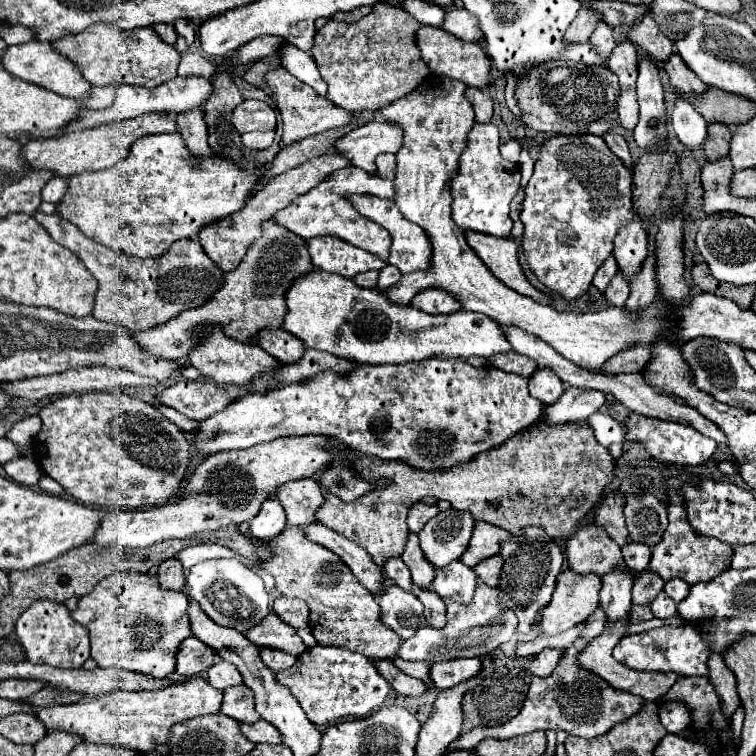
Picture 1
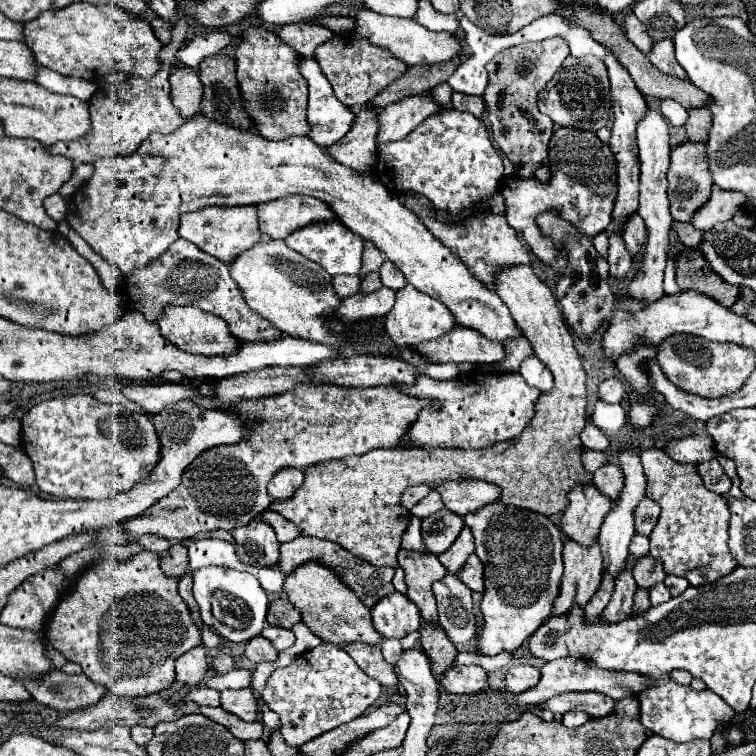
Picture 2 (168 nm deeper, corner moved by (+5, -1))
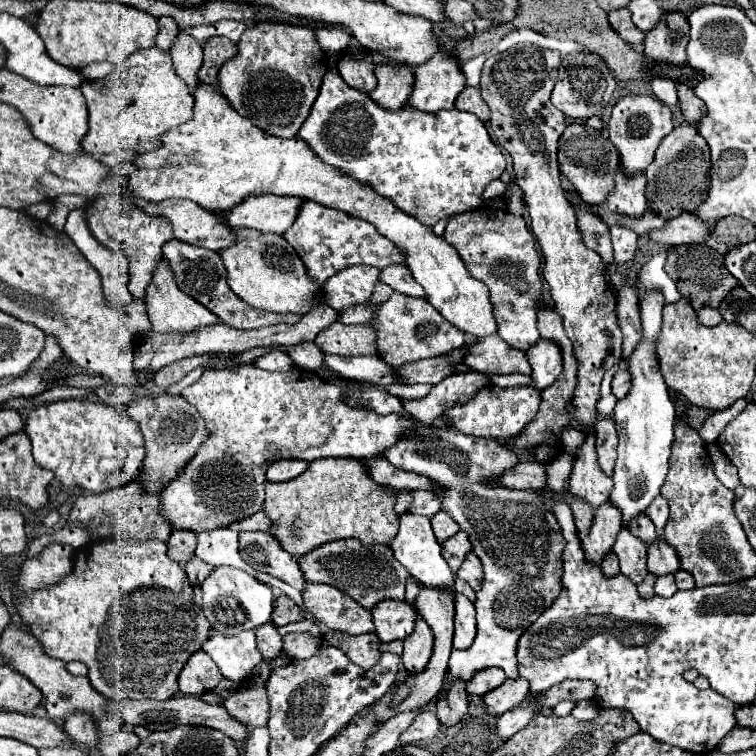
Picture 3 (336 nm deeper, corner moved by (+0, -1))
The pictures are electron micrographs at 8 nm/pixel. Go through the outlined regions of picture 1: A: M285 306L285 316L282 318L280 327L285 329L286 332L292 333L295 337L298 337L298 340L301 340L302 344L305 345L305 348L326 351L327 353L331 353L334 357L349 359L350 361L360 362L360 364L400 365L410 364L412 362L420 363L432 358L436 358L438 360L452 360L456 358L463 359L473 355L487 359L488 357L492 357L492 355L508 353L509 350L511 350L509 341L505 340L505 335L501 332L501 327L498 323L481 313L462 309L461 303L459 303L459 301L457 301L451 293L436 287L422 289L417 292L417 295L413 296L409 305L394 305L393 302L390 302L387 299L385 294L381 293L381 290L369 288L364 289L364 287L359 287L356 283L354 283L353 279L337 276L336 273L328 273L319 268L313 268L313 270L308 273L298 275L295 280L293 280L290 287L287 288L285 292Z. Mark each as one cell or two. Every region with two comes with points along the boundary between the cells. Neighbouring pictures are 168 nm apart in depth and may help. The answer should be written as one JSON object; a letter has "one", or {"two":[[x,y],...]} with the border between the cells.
{"A":{"two":[[409,305],[429,314],[448,314],[461,309]]}}

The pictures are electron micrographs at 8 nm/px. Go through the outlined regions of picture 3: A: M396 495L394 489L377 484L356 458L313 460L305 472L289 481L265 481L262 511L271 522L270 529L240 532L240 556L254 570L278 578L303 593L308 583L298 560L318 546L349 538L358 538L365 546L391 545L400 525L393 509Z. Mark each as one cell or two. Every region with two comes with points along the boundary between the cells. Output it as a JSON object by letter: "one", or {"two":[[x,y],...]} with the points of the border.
{"A":{"two":[[268,530],[274,539],[297,560]]}}

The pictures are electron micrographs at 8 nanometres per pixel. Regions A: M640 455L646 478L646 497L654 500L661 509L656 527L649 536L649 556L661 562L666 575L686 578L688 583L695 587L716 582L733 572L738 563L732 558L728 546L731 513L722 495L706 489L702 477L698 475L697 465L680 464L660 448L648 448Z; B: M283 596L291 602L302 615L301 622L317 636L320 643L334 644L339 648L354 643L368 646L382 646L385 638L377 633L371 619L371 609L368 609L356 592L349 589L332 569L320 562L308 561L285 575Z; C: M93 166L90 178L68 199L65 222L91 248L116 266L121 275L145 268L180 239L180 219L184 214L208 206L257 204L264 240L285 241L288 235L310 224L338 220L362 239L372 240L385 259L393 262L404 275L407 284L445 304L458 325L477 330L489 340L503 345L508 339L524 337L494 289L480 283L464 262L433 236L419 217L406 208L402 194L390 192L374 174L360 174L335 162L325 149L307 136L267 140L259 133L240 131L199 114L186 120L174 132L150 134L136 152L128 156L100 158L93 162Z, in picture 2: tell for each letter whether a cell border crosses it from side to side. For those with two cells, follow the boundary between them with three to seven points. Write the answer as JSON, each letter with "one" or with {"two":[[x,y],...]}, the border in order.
{"A":"one","B":"one","C":{"two":[[257,205],[289,194],[304,194],[322,200],[337,219]]}}

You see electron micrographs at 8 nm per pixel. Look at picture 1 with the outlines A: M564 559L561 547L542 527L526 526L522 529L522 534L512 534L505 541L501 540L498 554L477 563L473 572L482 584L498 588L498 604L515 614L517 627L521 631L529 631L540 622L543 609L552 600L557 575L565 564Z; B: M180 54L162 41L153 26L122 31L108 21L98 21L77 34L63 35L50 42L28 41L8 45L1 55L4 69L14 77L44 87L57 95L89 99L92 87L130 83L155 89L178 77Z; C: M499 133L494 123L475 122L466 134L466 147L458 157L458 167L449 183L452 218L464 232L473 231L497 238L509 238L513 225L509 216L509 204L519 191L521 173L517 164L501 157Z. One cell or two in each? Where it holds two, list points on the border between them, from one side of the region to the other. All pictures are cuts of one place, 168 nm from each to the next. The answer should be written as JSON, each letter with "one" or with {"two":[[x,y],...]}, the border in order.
{"A":{"two":[[497,554],[503,562],[498,575],[498,587]]},"B":{"two":[[50,42],[60,54],[77,68],[80,74],[92,86]]},"C":"one"}

